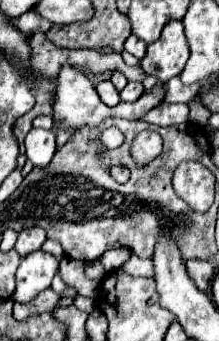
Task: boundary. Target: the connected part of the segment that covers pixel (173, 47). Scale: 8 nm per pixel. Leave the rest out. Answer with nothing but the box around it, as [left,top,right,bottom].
[140,21,188,83]

